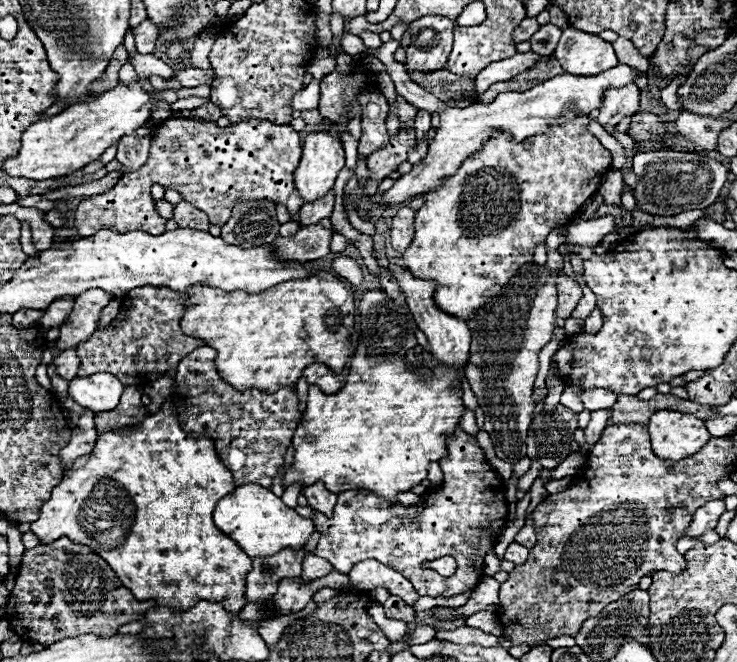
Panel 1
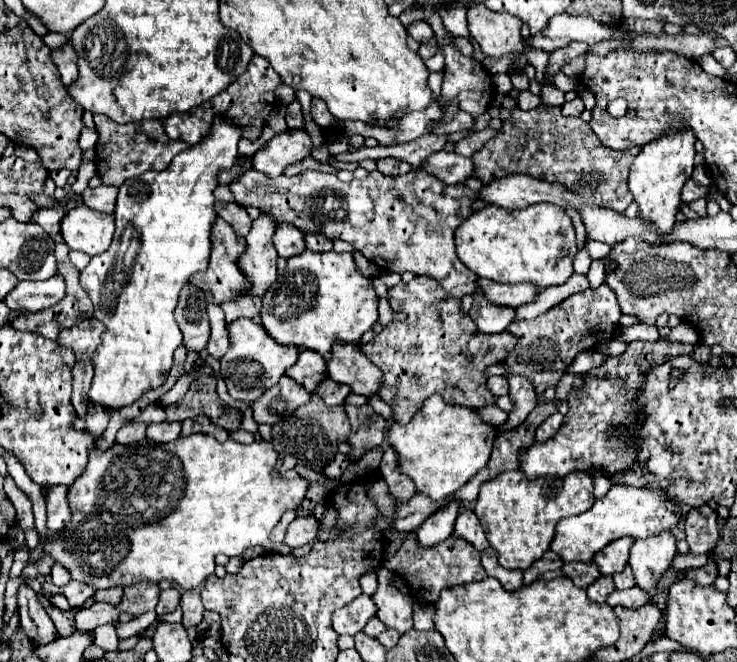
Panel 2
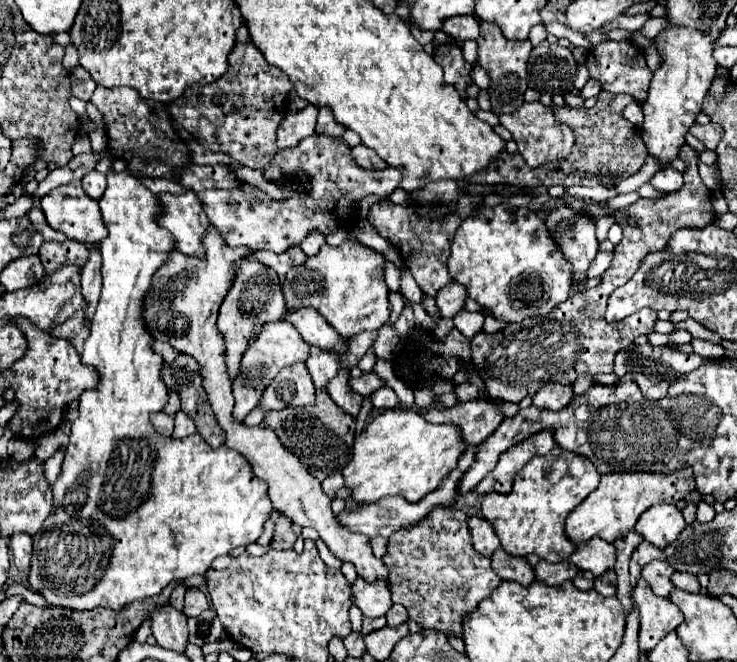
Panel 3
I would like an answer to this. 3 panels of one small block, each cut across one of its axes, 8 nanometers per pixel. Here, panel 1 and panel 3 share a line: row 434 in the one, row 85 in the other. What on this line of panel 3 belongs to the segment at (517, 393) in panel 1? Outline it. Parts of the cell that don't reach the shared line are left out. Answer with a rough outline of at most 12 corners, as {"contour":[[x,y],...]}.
{"contour":[[478,18],[478,64],[496,114],[524,104],[528,40]]}

